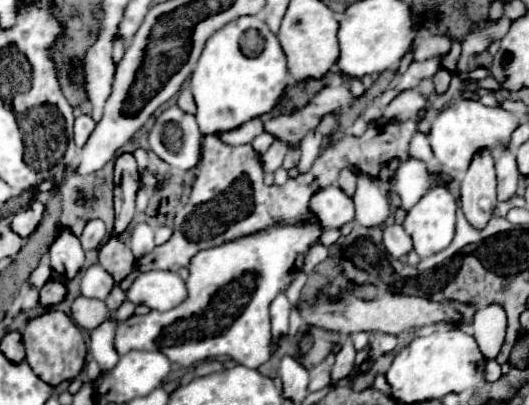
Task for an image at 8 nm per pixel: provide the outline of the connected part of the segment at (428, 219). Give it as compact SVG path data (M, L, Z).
M435 185L429 189L429 193L425 197L421 197L409 211L405 217L405 231L411 235L413 239L413 247L421 257L429 257L435 255L439 251L443 251L453 235L455 235L455 211L457 211L457 203L455 197L451 195L451 191L445 185Z

